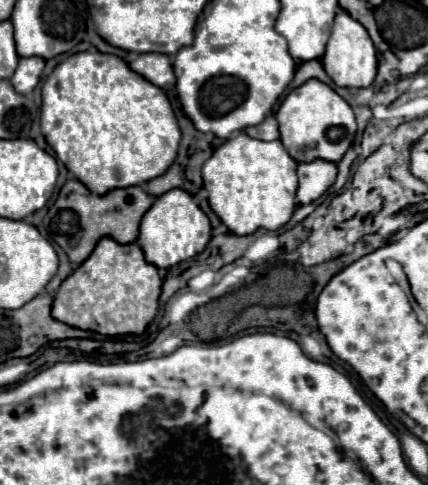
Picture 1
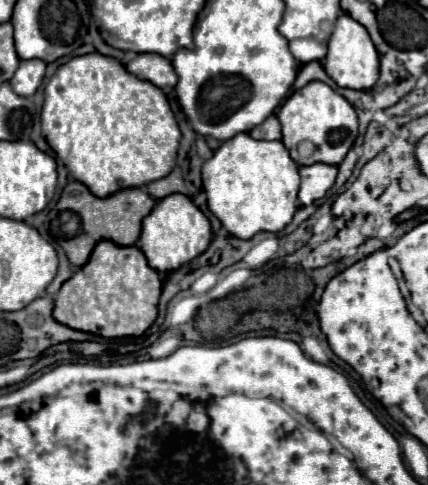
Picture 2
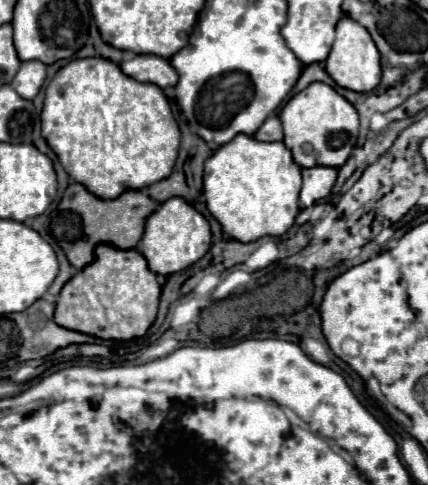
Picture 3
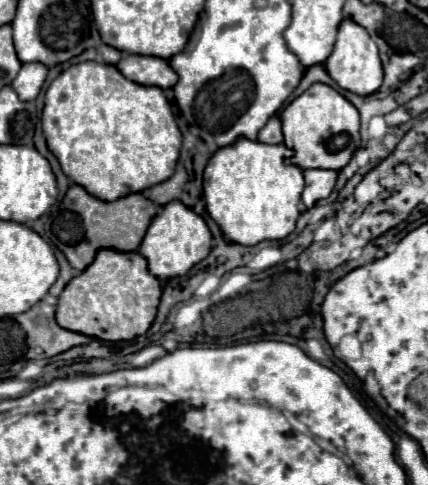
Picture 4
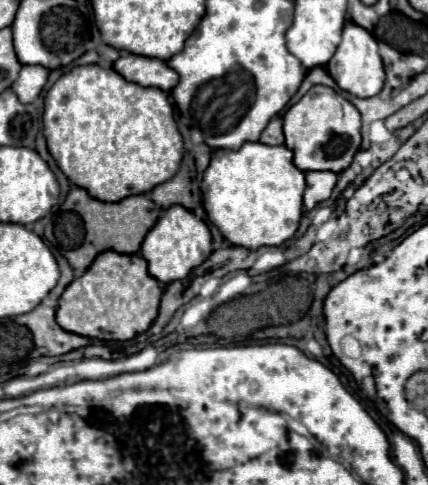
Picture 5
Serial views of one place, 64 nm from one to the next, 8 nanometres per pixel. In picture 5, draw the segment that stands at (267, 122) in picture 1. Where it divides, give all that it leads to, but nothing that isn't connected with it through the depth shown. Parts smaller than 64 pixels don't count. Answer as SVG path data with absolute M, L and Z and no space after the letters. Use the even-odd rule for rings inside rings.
M274 116L268 126L264 128L262 136L260 136L262 144L284 144L284 134L282 134L282 118Z

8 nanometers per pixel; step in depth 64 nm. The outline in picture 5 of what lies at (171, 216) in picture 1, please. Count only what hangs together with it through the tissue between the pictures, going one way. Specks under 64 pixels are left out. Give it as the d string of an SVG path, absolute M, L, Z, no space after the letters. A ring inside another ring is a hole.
M172 206L162 212L160 220L150 228L140 248L140 256L148 262L148 272L162 284L186 278L192 268L200 266L210 256L210 252L212 238L208 226L190 210L180 206Z

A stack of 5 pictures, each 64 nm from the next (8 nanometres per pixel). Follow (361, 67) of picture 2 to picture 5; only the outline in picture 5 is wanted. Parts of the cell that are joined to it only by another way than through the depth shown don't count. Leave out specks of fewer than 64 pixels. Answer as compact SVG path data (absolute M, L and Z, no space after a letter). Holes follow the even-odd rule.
M346 22L344 30L342 30L342 40L340 40L334 56L326 64L326 70L342 90L346 90L358 98L376 96L384 84L384 66L382 66L382 58L378 54L376 40L372 38L372 34L368 30L360 28L358 24L352 24L352 22Z

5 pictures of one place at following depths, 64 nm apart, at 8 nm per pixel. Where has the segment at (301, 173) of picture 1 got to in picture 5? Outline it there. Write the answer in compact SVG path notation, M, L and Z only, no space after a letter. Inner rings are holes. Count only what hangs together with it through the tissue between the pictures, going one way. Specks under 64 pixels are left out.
M306 172L306 192L304 192L306 210L312 210L318 202L328 200L334 186L336 186L334 172Z

